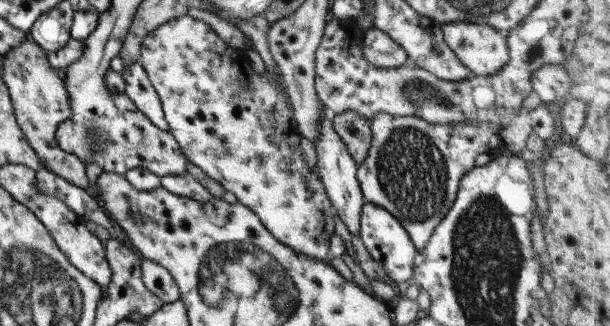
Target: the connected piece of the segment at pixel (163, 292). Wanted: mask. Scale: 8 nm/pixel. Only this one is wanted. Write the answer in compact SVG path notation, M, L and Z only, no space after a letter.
M142 259L142 280L149 291L164 303L180 301L180 291L168 269L150 259Z

